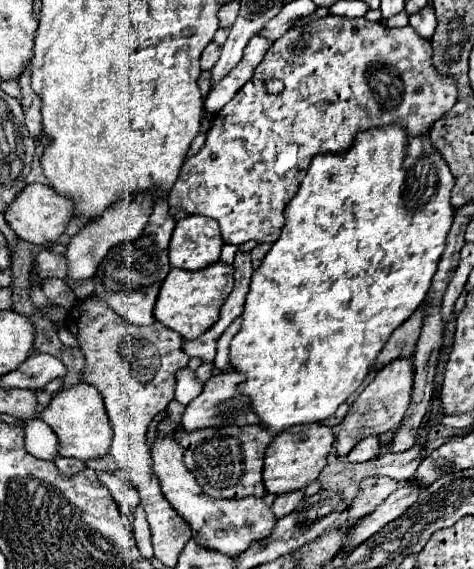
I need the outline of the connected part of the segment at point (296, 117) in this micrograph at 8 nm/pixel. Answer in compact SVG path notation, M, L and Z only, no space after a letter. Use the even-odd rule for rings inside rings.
M325 16L325 18L319 18L307 26L301 26L301 28L291 28L289 32L285 32L279 40L273 42L273 46L269 48L269 52L265 54L263 62L257 66L253 78L233 96L231 102L227 102L213 118L211 122L211 128L207 132L207 138L205 138L205 146L193 154L193 156L187 156L187 160L183 162L183 170L179 174L179 180L173 184L169 196L167 196L167 202L169 202L169 208L171 210L183 210L187 214L203 214L203 216L209 216L209 218L215 218L219 222L219 228L221 228L221 236L223 236L223 242L225 244L245 244L249 240L255 240L257 244L273 244L285 224L285 218L283 218L283 210L285 206L289 204L289 200L297 194L299 190L299 184L303 180L303 176L307 174L307 168L313 160L313 156L317 154L337 154L337 156L343 156L351 144L353 144L353 138L359 134L359 132L367 132L367 130L373 130L373 128L385 128L385 126L401 126L405 128L407 136L423 136L431 124L435 120L439 120L439 116L447 114L455 100L457 100L457 88L455 88L455 80L451 80L451 76L439 76L439 72L435 72L435 66L431 64L431 56L433 56L433 48L431 48L431 42L429 40L423 40L417 36L417 32L411 28L411 26L403 26L403 28L387 28L379 22L367 22L365 18L343 18L343 16ZM271 80L281 80L283 82L283 92L279 94L271 94L267 92L267 82Z

